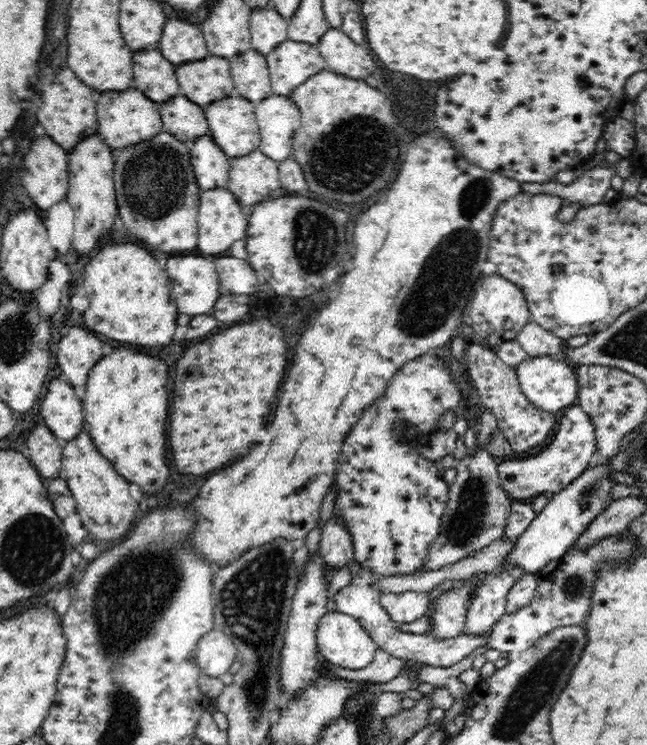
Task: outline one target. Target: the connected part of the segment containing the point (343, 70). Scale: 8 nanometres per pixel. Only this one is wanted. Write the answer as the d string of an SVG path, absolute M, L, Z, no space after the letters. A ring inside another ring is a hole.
M329 27L316 45L327 68L338 74L366 80L364 76L374 68L370 52L358 46L340 27Z

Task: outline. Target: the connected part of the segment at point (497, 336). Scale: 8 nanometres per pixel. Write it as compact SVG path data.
M497 274L482 278L463 312L462 322L472 327L472 339L492 349L507 340L516 339L518 333L531 321L523 292L516 284Z

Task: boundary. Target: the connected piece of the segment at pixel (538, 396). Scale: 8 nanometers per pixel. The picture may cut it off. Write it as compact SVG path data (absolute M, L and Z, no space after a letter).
M537 356L528 357L516 369L517 379L524 396L536 407L544 412L562 412L568 406L576 403L579 385L575 368L559 360L557 357Z

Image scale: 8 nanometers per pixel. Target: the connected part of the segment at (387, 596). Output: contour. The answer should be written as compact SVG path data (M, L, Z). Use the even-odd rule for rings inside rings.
M384 592L382 598L380 598L380 604L394 623L417 622L422 616L425 616L429 609L429 592Z

